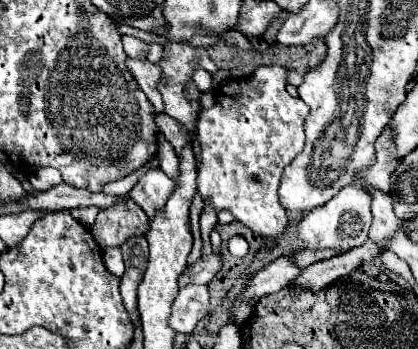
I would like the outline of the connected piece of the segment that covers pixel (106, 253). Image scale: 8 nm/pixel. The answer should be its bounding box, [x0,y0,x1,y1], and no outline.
[103,247,123,277]

